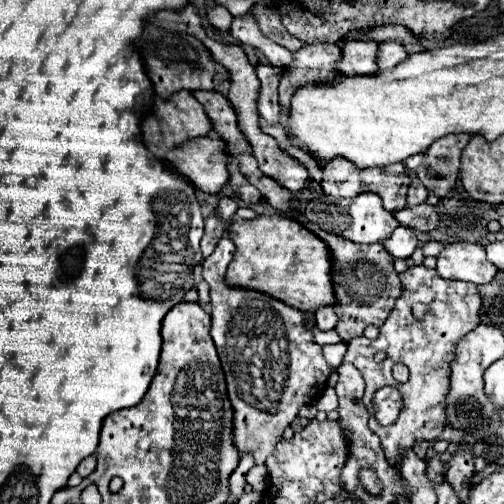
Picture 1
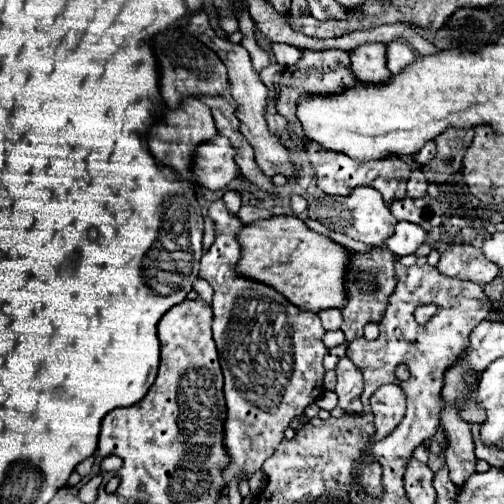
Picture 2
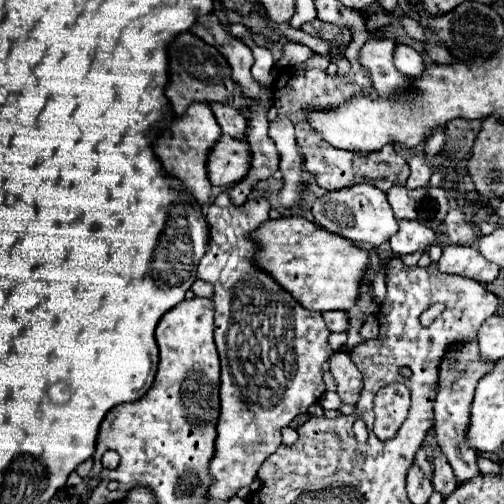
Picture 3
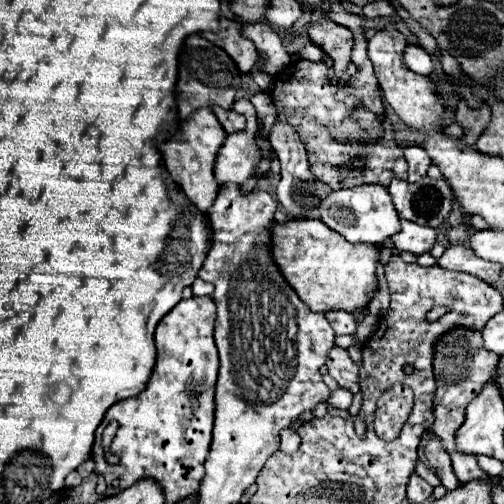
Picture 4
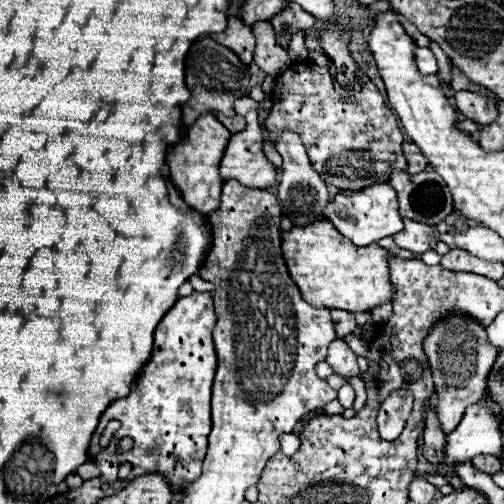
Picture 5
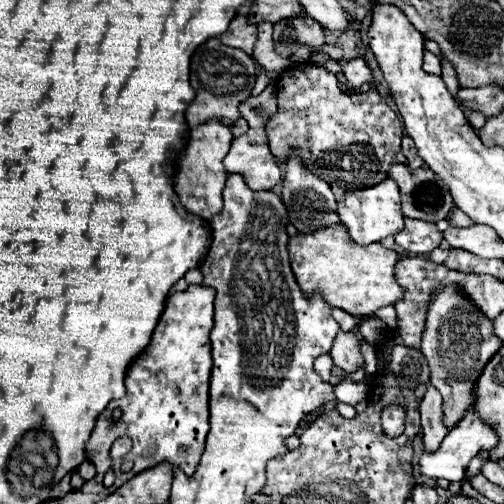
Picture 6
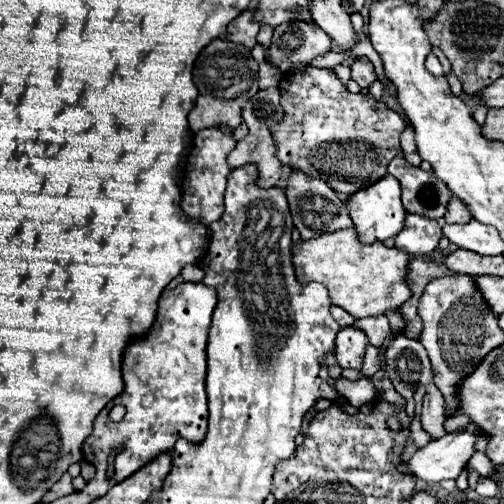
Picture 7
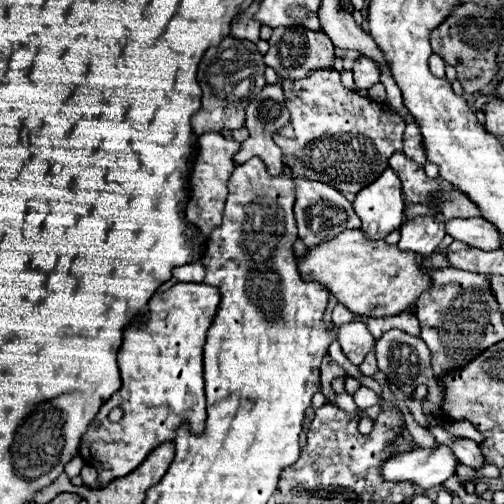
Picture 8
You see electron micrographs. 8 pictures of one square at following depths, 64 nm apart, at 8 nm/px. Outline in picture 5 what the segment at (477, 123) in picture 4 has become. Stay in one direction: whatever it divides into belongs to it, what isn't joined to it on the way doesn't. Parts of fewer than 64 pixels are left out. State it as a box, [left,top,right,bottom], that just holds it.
[454,90,498,126]

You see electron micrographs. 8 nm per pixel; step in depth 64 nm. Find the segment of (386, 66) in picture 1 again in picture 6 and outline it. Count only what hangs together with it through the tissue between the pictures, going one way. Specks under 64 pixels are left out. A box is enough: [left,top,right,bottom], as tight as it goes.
[422,52,442,76]

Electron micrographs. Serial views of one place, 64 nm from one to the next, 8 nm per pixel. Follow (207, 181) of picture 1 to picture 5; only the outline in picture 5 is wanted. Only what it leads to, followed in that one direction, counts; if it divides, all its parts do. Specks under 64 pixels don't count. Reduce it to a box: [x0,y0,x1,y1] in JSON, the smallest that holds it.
[220,96,278,190]

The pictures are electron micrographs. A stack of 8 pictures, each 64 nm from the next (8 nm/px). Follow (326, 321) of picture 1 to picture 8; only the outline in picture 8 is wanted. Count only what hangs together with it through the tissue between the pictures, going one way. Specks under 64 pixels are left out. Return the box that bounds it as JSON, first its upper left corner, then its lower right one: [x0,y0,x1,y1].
[332,304,354,326]

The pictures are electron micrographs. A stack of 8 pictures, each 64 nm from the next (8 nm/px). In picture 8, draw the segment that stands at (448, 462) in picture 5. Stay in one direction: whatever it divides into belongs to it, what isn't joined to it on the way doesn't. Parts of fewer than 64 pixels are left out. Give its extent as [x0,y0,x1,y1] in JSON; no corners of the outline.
[380,448,456,490]

